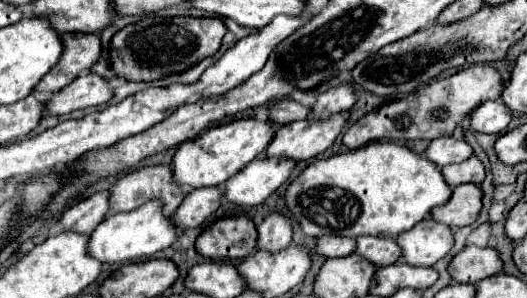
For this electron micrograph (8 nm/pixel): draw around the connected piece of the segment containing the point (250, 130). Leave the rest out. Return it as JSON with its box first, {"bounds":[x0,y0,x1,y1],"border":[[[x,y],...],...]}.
{"bounds":[173,117,275,189],"border":[[[255,117],[235,119],[231,123],[211,127],[203,135],[179,145],[173,157],[173,171],[175,171],[173,181],[191,189],[221,185],[235,173],[239,173],[249,161],[259,157],[269,145],[269,139],[273,139],[273,135],[275,135],[273,121],[257,121]]]}

